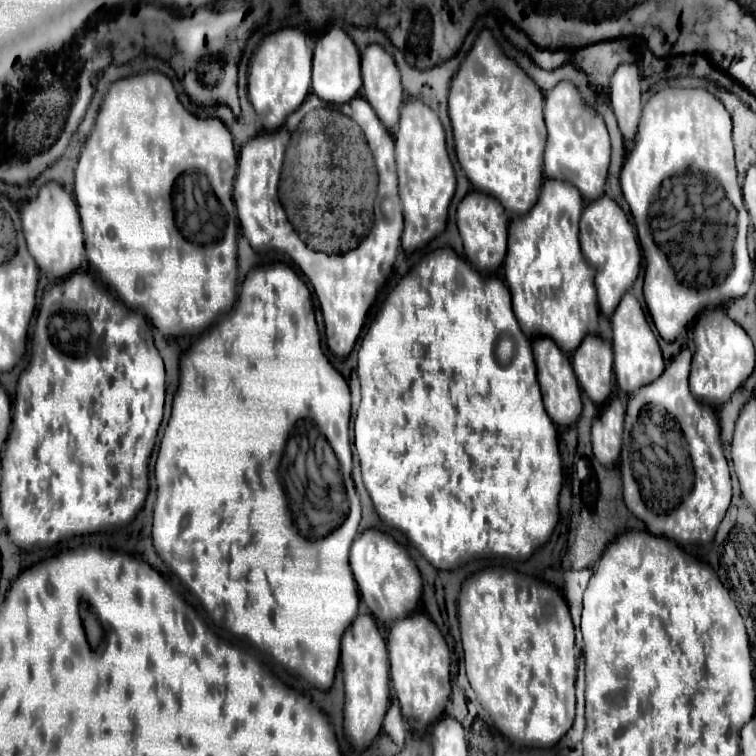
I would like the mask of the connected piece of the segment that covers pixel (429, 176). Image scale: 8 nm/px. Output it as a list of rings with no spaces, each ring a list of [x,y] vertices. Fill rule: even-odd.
[[[409,100],[401,108],[401,122],[393,134],[399,198],[403,206],[405,230],[403,250],[413,252],[445,230],[447,208],[455,194],[455,170],[447,154],[445,130],[437,114],[419,100]]]

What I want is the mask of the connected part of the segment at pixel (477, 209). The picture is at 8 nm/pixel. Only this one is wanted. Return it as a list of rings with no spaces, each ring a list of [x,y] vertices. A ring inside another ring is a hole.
[[[473,190],[457,206],[455,218],[457,218],[457,228],[459,228],[459,234],[461,234],[461,240],[463,240],[467,260],[477,270],[481,270],[481,274],[495,272],[501,266],[501,262],[505,258],[505,250],[507,250],[509,214],[505,212],[505,208],[491,194]]]

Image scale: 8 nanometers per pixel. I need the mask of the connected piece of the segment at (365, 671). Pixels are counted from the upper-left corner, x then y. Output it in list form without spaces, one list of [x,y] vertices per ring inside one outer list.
[[[359,614],[353,620],[353,626],[343,634],[341,668],[345,680],[345,734],[355,750],[363,750],[379,734],[391,702],[387,648],[371,614]]]

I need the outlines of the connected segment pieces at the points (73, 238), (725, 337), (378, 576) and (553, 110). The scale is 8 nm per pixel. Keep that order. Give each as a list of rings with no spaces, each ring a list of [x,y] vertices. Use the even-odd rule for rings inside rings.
[[[47,182],[45,186],[41,186],[39,194],[25,202],[25,206],[21,208],[21,224],[27,248],[43,272],[53,274],[55,278],[65,278],[81,266],[85,258],[85,248],[79,210],[75,198],[65,192],[61,184]]]
[[[713,308],[699,314],[697,322],[693,324],[693,342],[695,354],[689,376],[691,394],[703,404],[721,408],[755,368],[753,342],[747,332],[725,314],[723,308]]]
[[[369,528],[357,534],[357,538],[353,540],[349,552],[349,564],[367,608],[381,622],[391,624],[395,618],[403,618],[419,606],[419,598],[423,590],[421,574],[415,562],[411,560],[407,548],[401,546],[397,540],[389,538],[387,534],[375,528]]]
[[[563,80],[555,88],[545,92],[545,126],[547,126],[547,144],[545,144],[545,176],[569,182],[577,186],[585,200],[595,200],[603,196],[603,186],[609,168],[609,132],[605,130],[603,118],[593,110],[581,96],[579,88]]]

